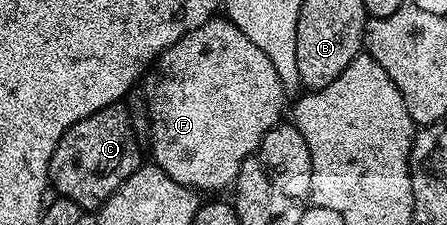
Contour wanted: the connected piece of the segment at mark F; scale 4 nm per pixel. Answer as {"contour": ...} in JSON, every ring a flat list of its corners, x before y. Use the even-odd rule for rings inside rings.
{"contour":[[226,16,210,18,208,22,201,24,193,31,187,32,186,36,163,51,148,69,142,79,141,87,144,96,147,98,149,116,152,118,149,135,151,135,151,154,155,157,152,158,154,165,160,166,169,176,173,176,173,180,177,180,177,184,190,186,196,192,223,190,226,186,228,189,234,183,235,177,239,175,241,164,254,152,257,144,261,144,265,132,269,132,274,126,280,125,282,118,279,117,285,114,285,106,283,110,285,91,276,70,273,69,269,56,265,56,265,52,261,52,261,48,257,48,257,44,253,44,253,40,249,40,249,36,245,36,245,32,241,32,241,28,237,28]]}

